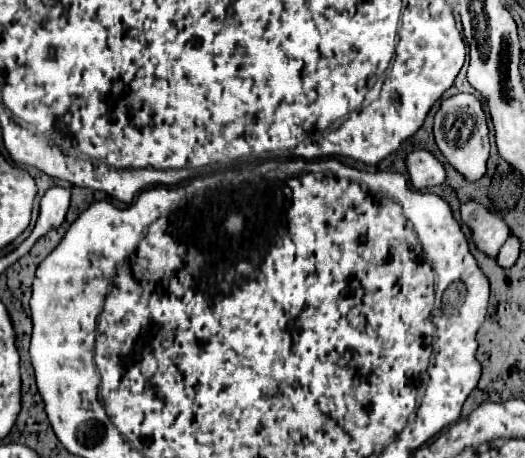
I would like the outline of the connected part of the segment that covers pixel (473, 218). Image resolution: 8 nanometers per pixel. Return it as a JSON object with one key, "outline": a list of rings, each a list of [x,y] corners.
{"outline":[[[477,202],[463,204],[461,222],[469,228],[475,248],[489,258],[495,258],[503,242],[509,238],[507,224],[497,214],[491,214],[483,204]]]}

